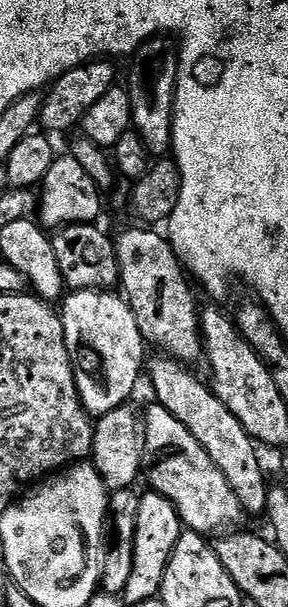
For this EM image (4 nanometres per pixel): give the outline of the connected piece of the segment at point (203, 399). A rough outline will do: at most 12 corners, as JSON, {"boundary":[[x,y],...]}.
{"boundary":[[148,363],[153,398],[200,441],[247,516],[265,516],[259,448],[189,366]]}

